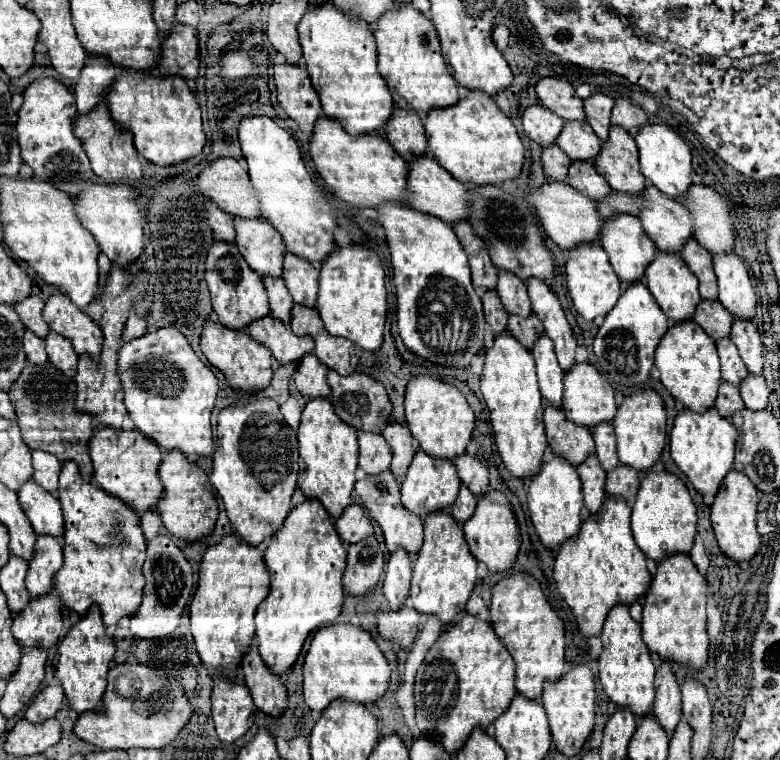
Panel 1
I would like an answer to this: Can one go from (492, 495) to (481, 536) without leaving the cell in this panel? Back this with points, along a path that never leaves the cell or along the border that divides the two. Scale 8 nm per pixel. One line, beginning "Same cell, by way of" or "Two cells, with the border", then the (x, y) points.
Same cell, by way of (482, 526)

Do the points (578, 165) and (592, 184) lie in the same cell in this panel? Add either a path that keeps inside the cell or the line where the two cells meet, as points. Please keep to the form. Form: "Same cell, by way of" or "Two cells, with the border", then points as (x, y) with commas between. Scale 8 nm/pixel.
Same cell, by way of (584, 173)

